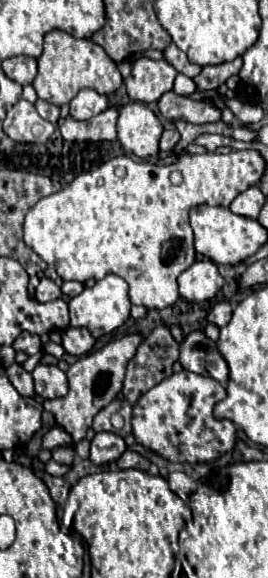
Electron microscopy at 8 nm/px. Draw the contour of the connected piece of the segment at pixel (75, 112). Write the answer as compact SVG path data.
M80 90L72 102L70 102L70 116L76 120L88 120L100 112L110 108L110 100L104 94L98 94L96 90Z

